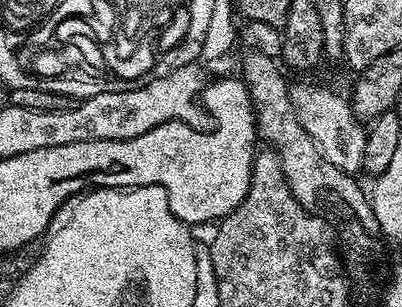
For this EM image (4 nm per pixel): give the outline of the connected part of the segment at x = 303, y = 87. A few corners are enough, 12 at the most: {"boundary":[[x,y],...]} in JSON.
{"boundary":[[290,88],[296,120],[336,168],[357,175],[367,127],[345,97]]}

